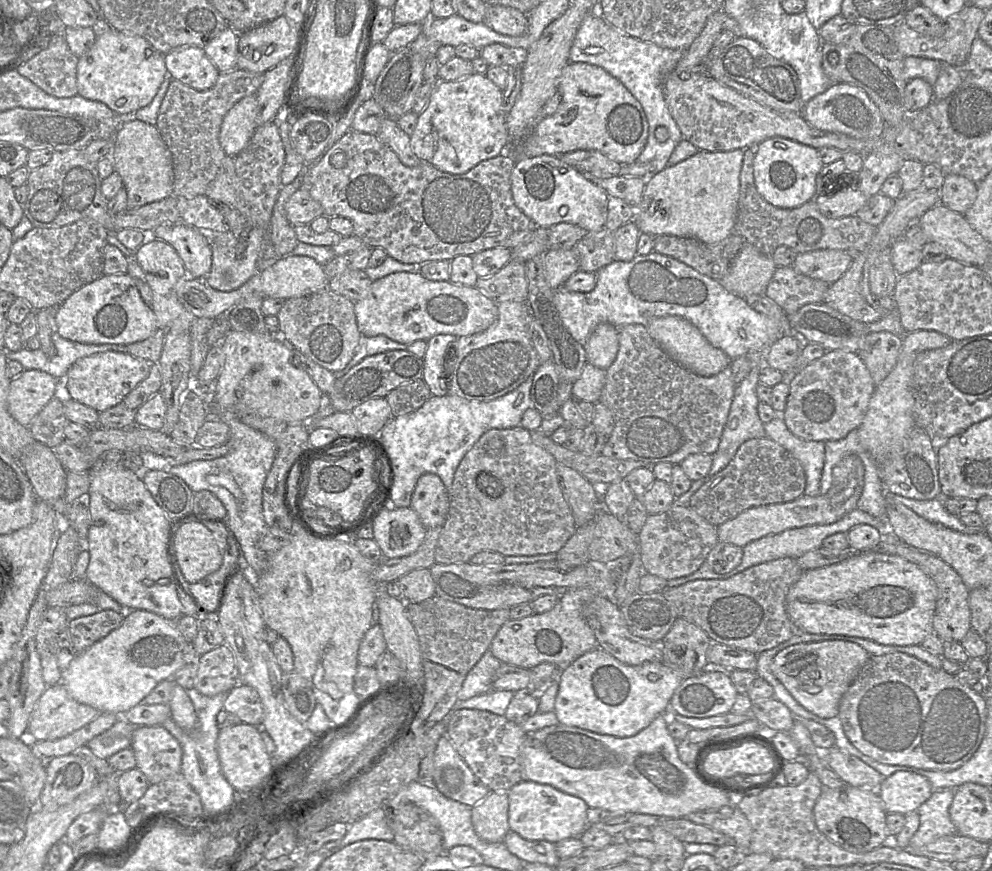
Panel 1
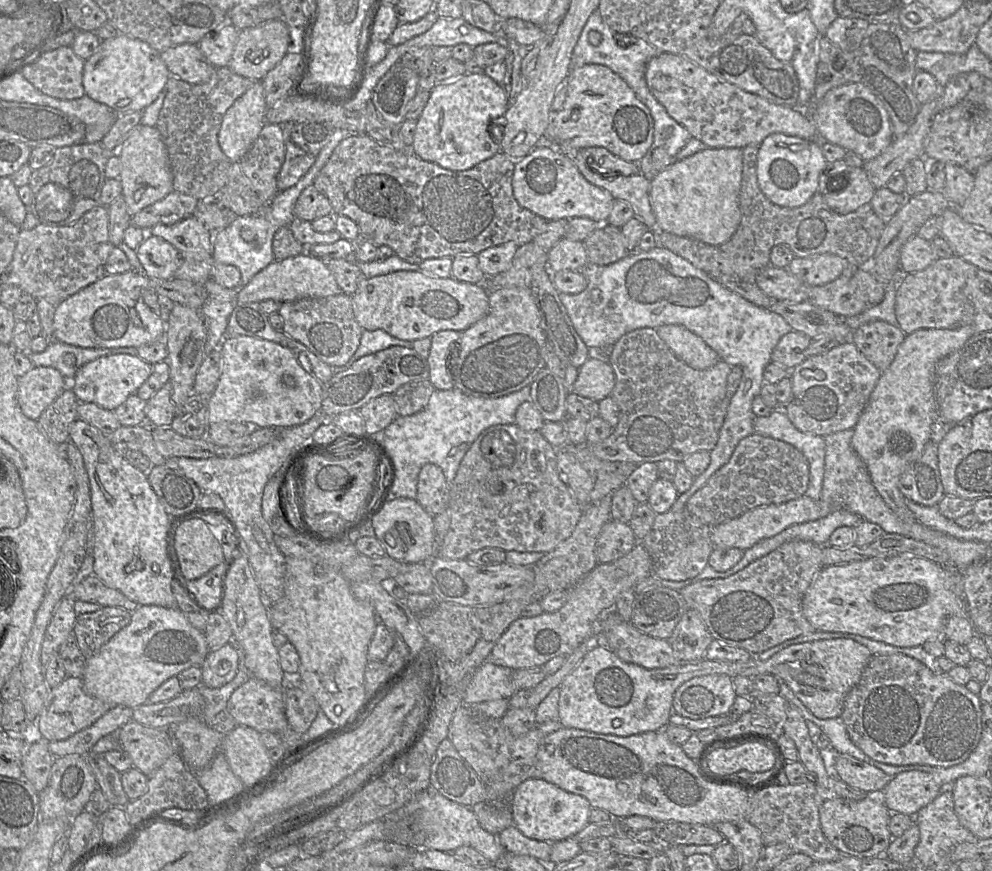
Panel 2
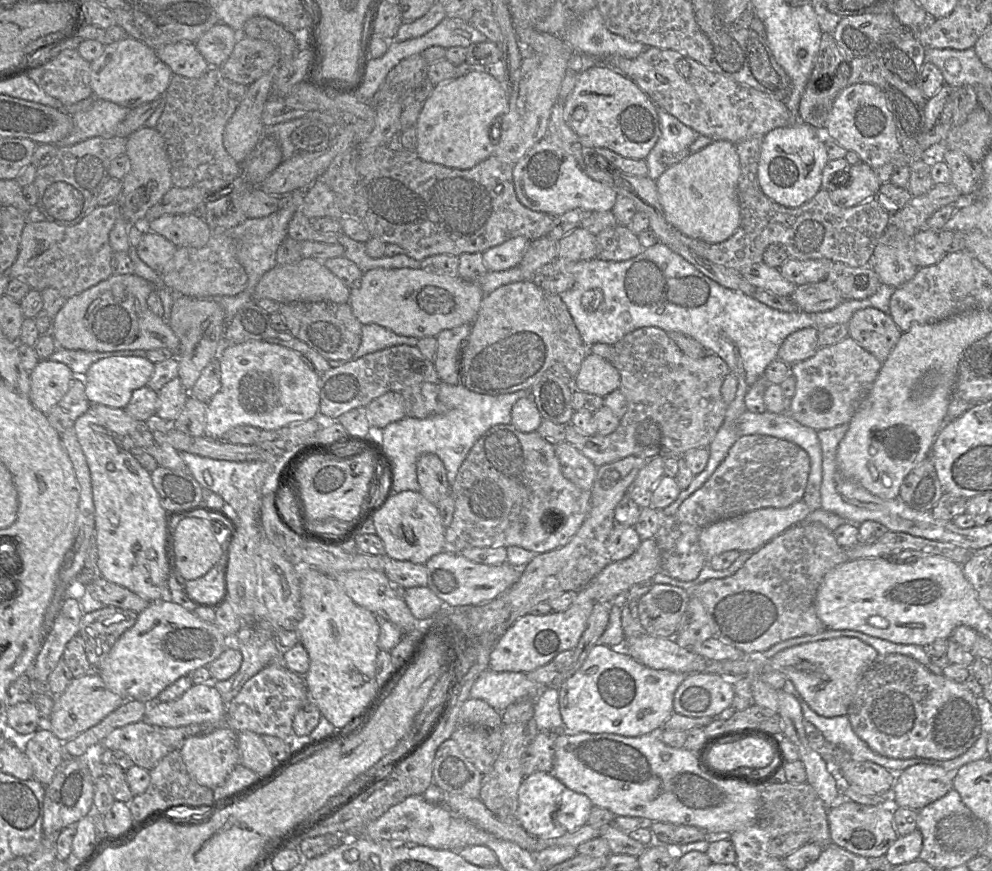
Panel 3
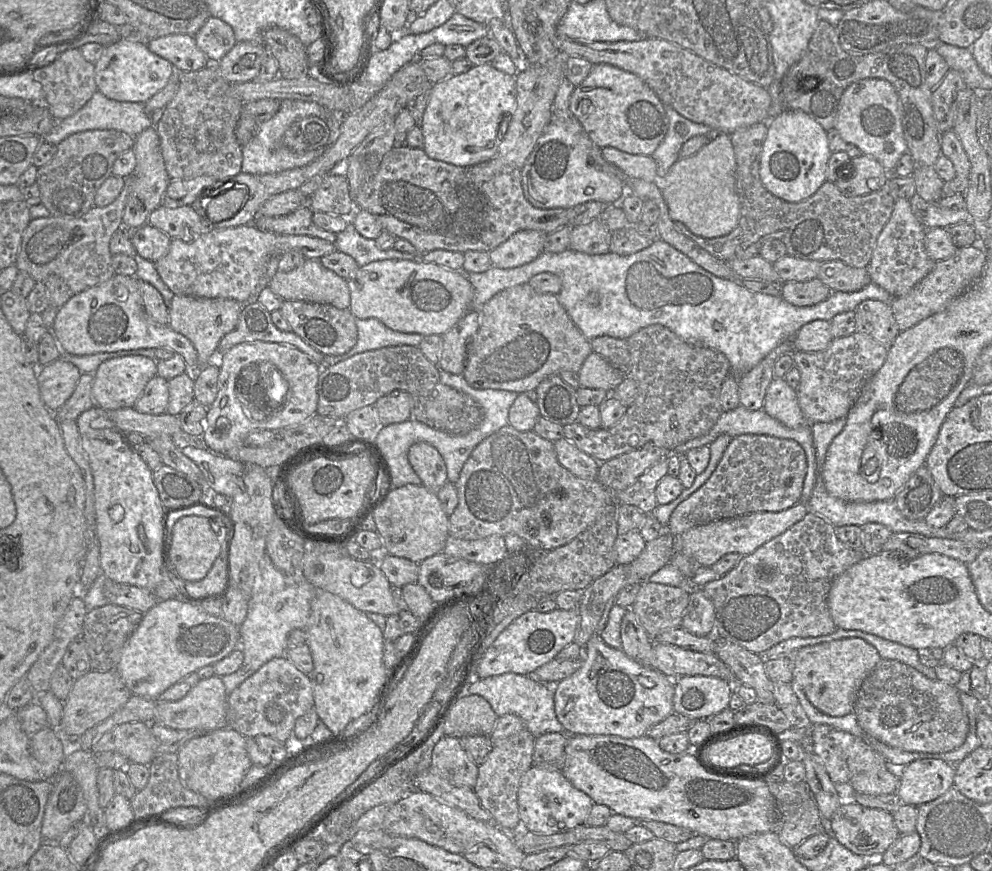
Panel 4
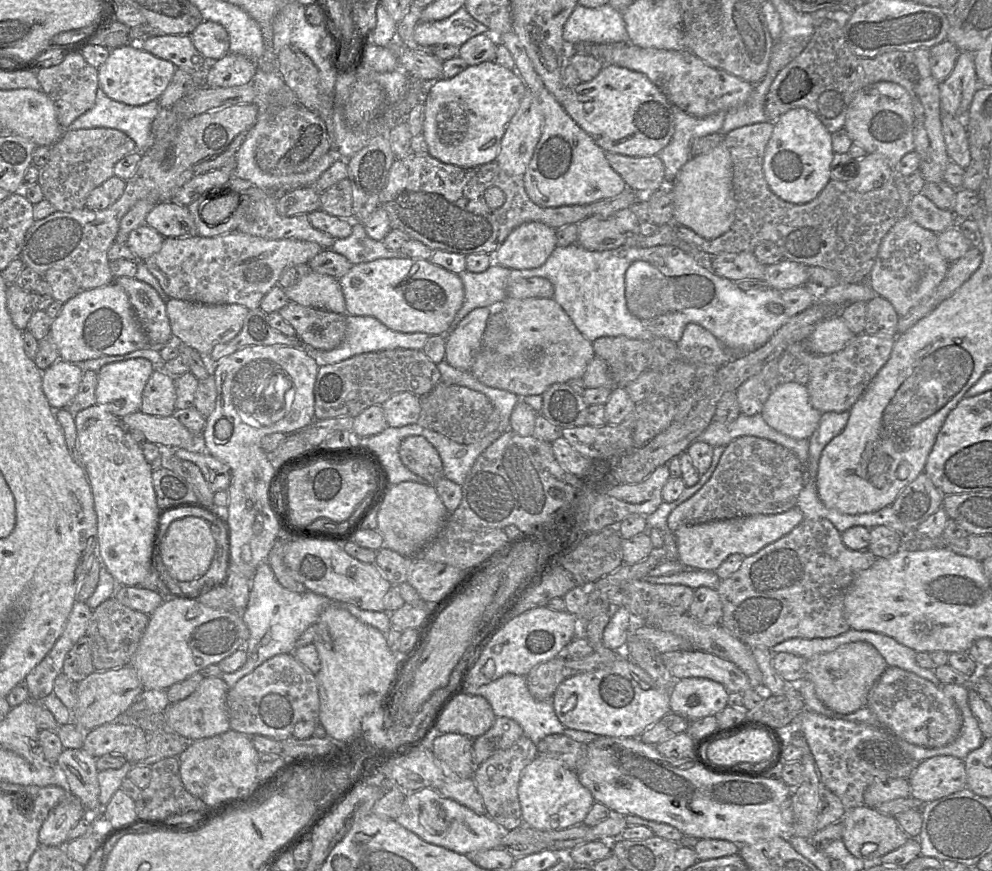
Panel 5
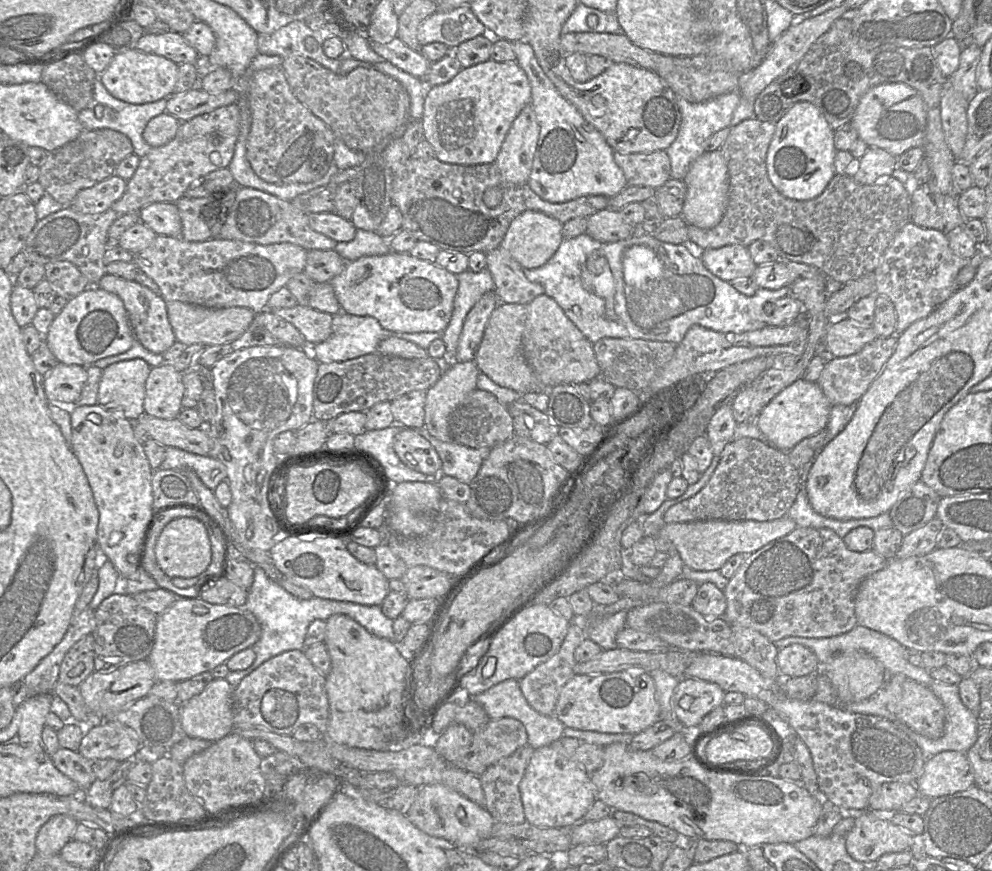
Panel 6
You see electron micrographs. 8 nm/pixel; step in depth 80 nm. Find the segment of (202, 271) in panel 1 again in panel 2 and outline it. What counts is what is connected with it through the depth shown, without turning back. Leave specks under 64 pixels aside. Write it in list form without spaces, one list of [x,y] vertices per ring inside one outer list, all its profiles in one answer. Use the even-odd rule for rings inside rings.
[[[194,216],[171,225],[156,224],[151,233],[172,244],[187,261],[204,261],[213,257],[213,233]]]

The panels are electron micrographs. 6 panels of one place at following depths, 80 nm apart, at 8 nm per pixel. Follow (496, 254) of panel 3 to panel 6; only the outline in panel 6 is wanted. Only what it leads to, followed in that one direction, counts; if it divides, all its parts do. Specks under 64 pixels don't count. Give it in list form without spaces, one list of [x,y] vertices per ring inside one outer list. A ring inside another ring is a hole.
[[[537,211],[517,216],[500,244],[524,270],[544,266],[556,253],[561,242],[563,224]]]

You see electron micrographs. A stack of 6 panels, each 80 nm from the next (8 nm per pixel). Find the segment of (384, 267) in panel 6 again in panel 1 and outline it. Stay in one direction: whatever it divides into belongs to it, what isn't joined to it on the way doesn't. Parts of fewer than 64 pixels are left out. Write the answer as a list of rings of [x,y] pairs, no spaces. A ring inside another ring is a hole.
[[[396,272],[373,281],[368,293],[354,304],[358,330],[363,336],[385,335],[393,341],[410,345],[435,335],[451,334],[457,338],[488,329],[498,317],[497,302],[476,286],[451,281],[431,281],[415,272]]]

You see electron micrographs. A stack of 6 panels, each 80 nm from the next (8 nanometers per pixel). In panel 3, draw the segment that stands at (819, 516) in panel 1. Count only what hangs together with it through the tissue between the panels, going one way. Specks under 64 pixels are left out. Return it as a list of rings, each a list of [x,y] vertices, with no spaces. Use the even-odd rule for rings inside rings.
[[[803,500],[797,501],[786,508],[769,507],[754,510],[701,528],[699,546],[707,558],[707,562],[712,557],[725,551],[735,550],[744,552],[758,550],[788,528],[802,523],[810,513],[811,510]]]

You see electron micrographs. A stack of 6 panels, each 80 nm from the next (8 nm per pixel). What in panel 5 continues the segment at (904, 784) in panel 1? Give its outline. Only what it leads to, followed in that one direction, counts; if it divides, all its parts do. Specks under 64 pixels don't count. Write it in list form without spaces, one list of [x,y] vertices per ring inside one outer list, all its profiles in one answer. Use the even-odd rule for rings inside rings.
[[[934,756],[918,763],[908,779],[910,796],[928,803],[966,787],[963,760],[954,756]]]

